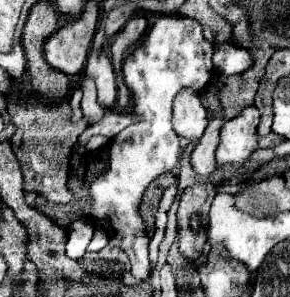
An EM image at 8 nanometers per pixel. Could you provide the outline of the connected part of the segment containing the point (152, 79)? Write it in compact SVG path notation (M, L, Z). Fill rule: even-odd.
M159 17L153 27L147 31L143 43L139 45L139 49L133 51L133 55L129 55L125 59L123 65L123 75L125 75L125 83L127 87L133 91L133 113L139 117L139 121L135 125L129 125L127 129L123 129L109 147L109 165L105 169L103 175L99 175L93 185L89 187L91 193L91 217L97 221L99 227L103 229L111 229L109 233L109 245L123 249L129 259L131 259L131 275L137 277L139 281L145 281L151 275L151 261L149 261L149 253L147 253L147 245L149 245L149 237L145 233L145 225L143 219L137 211L139 201L143 191L147 189L147 185L159 177L165 171L171 171L177 163L179 163L179 137L173 131L171 125L171 109L173 109L173 99L175 95L185 89L185 87L193 87L195 91L203 91L205 85L209 83L209 79L213 77L213 45L203 37L201 33L201 25L195 19L189 17Z

